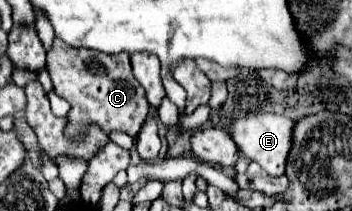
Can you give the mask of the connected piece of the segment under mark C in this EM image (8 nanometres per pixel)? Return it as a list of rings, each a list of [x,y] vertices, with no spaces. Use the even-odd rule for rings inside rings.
[[[55,39],[51,53],[47,53],[47,71],[51,75],[55,93],[63,97],[69,105],[69,127],[67,135],[73,139],[83,135],[87,125],[99,125],[105,133],[117,129],[135,137],[147,119],[149,105],[139,81],[131,73],[131,63],[127,53],[105,55],[91,49],[71,49],[63,41]]]

